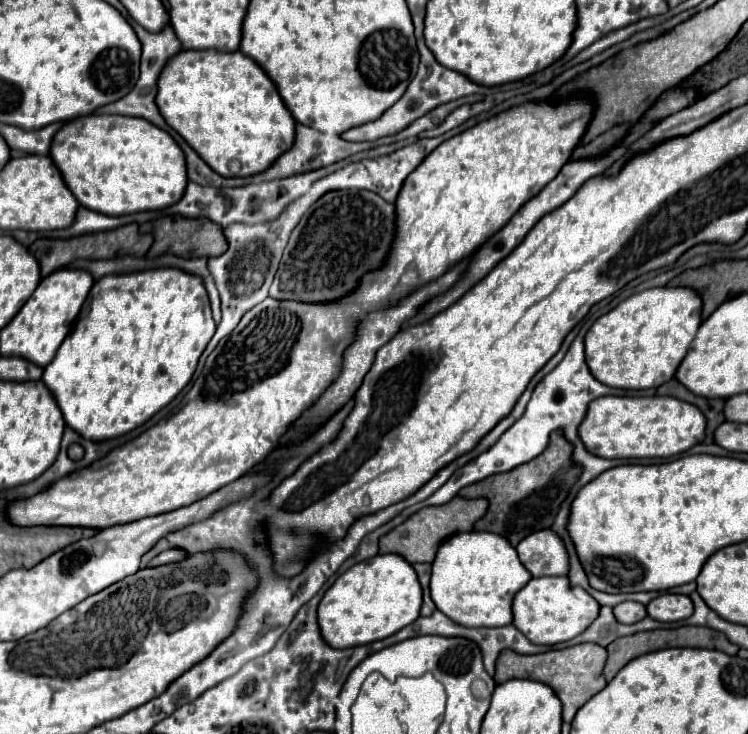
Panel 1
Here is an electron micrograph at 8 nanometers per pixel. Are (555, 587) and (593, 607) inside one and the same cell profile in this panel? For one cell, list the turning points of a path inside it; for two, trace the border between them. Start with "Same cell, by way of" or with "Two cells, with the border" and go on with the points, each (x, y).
Same cell, by way of (577, 606)

